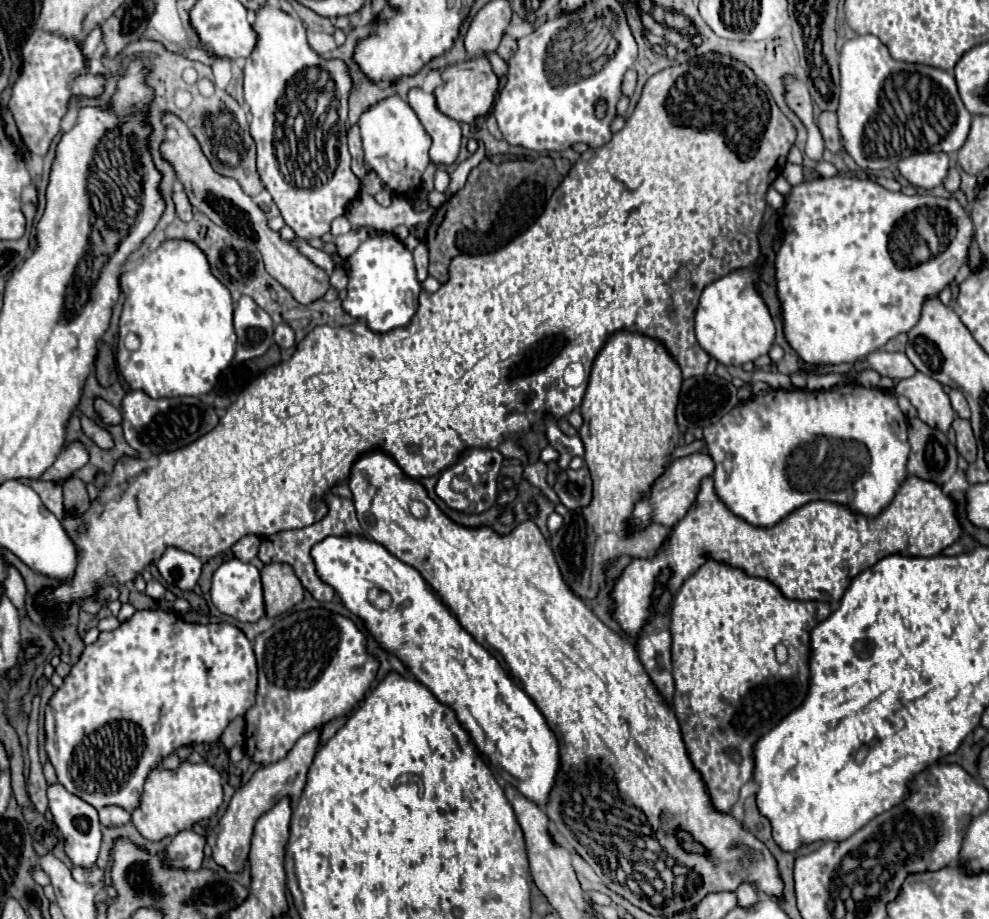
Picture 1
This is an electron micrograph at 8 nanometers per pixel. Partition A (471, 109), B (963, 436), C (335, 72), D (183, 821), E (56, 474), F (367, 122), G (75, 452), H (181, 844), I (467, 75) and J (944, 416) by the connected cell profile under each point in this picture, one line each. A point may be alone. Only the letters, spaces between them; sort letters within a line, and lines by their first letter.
A I
B
C
D
E G
F
H
J

